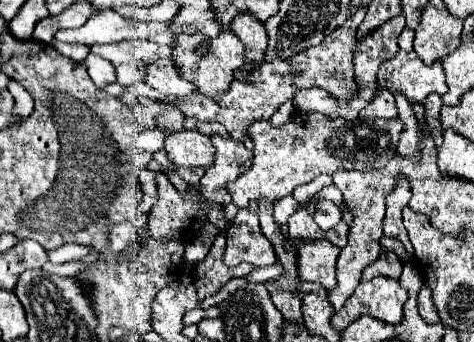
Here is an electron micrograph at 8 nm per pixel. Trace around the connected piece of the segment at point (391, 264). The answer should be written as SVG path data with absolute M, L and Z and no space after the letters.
M383 250L381 256L379 256L371 266L365 268L361 282L369 282L369 280L373 280L375 276L385 276L385 278L395 278L395 280L397 280L397 278L401 276L401 270L403 270L403 264L401 264L401 260L397 258L397 254Z

